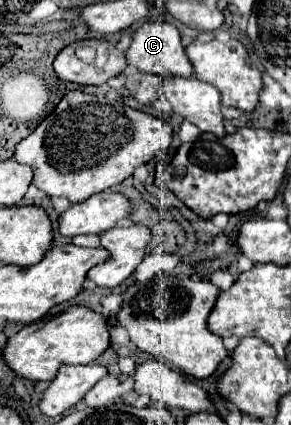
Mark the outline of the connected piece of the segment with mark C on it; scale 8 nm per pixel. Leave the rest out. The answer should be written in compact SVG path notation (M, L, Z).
M147 21L147 23L143 23L133 33L133 41L127 49L127 63L137 67L141 73L143 71L155 71L155 75L159 75L159 77L167 77L167 75L191 77L193 75L193 65L187 59L185 47L181 43L181 33L169 21Z

